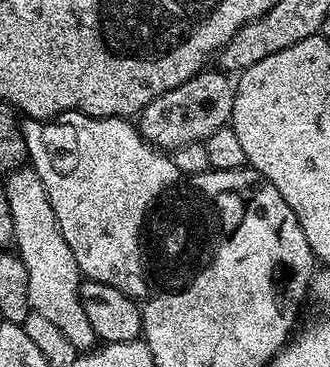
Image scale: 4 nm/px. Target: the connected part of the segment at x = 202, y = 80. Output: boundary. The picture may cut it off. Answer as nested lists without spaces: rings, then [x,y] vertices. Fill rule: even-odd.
[[[205,69],[197,73],[187,83],[180,84],[179,87],[172,88],[171,91],[164,92],[163,95],[157,96],[143,110],[141,110],[137,126],[141,134],[144,135],[145,141],[153,144],[154,148],[163,151],[172,151],[181,146],[186,146],[191,142],[204,142],[207,136],[217,131],[219,127],[226,125],[232,118],[234,109],[234,95],[236,88],[232,80],[220,70]]]

